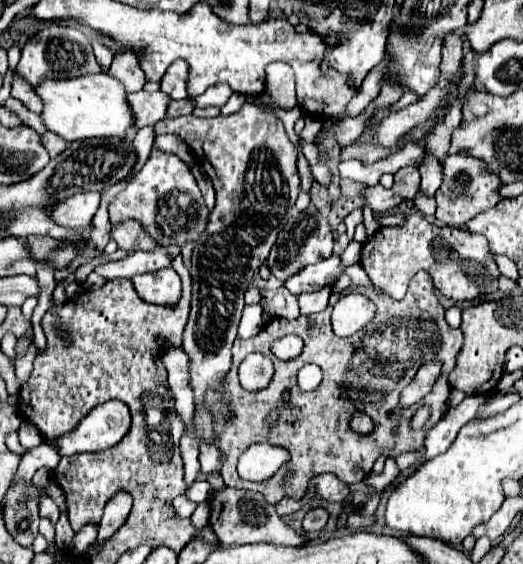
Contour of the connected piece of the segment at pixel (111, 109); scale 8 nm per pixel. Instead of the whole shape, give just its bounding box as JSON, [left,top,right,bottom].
[35,72,135,142]

